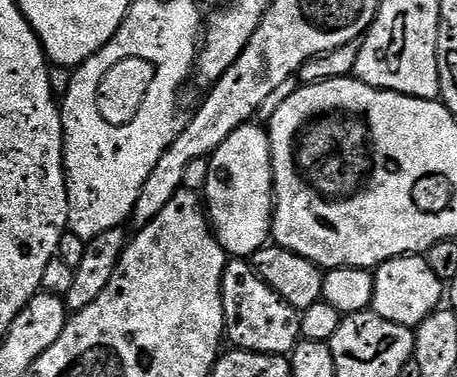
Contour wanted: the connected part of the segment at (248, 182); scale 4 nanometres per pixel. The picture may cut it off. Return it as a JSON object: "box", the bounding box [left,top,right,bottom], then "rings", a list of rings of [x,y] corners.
{"box":[205,124,275,260],"rings":[[[256,124],[237,128],[209,159],[205,209],[221,248],[232,259],[247,260],[272,237],[275,216],[275,181],[271,163],[271,136]]]}

